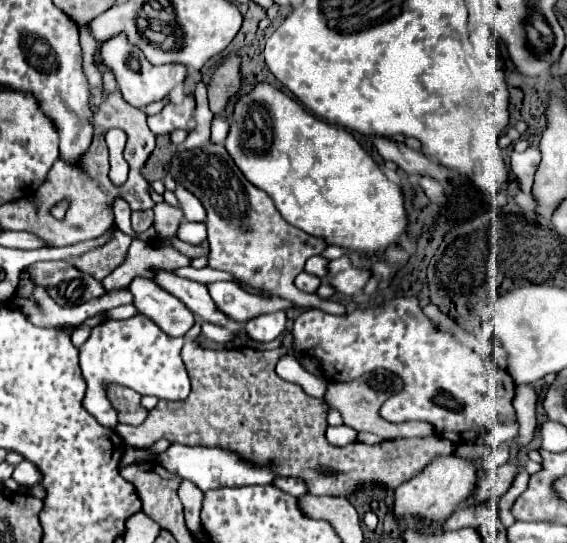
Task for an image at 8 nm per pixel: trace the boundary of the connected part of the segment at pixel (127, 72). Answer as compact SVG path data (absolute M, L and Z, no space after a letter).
M121 32L119 36L113 36L109 40L105 40L99 48L99 58L103 62L103 66L109 66L109 70L115 74L117 80L117 88L123 94L123 100L129 102L135 108L143 108L151 102L163 100L179 82L185 80L185 66L183 64L163 64L163 66L153 66L151 62L147 62L147 58L143 56L143 52L131 44L127 40L127 36Z

